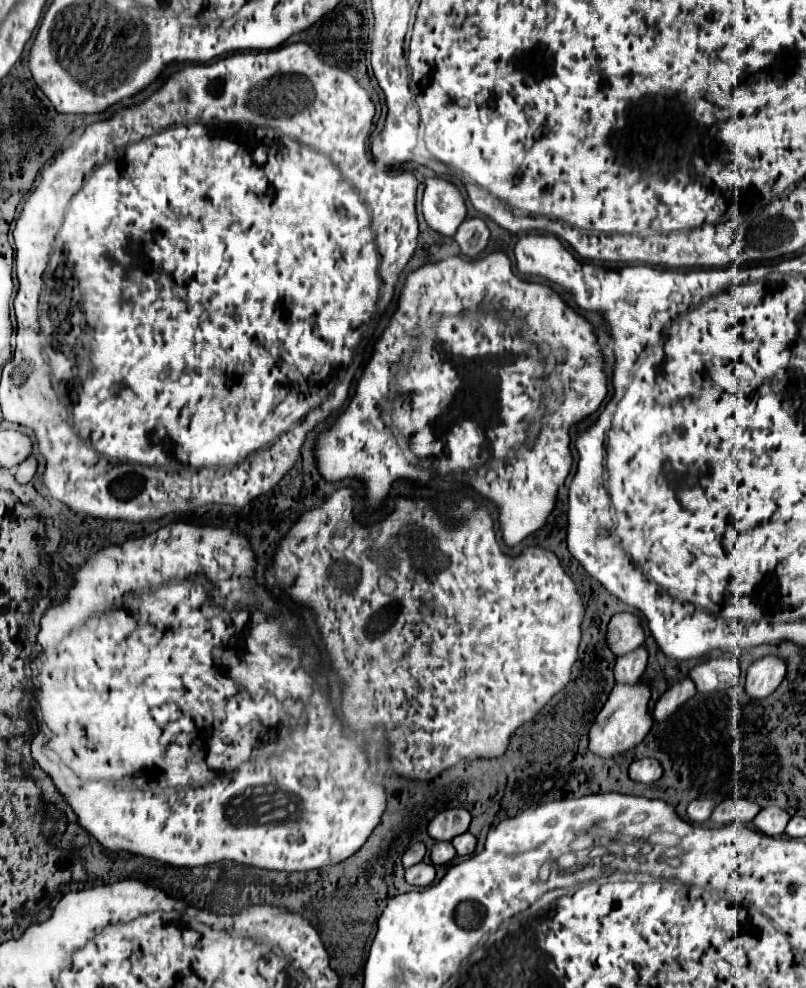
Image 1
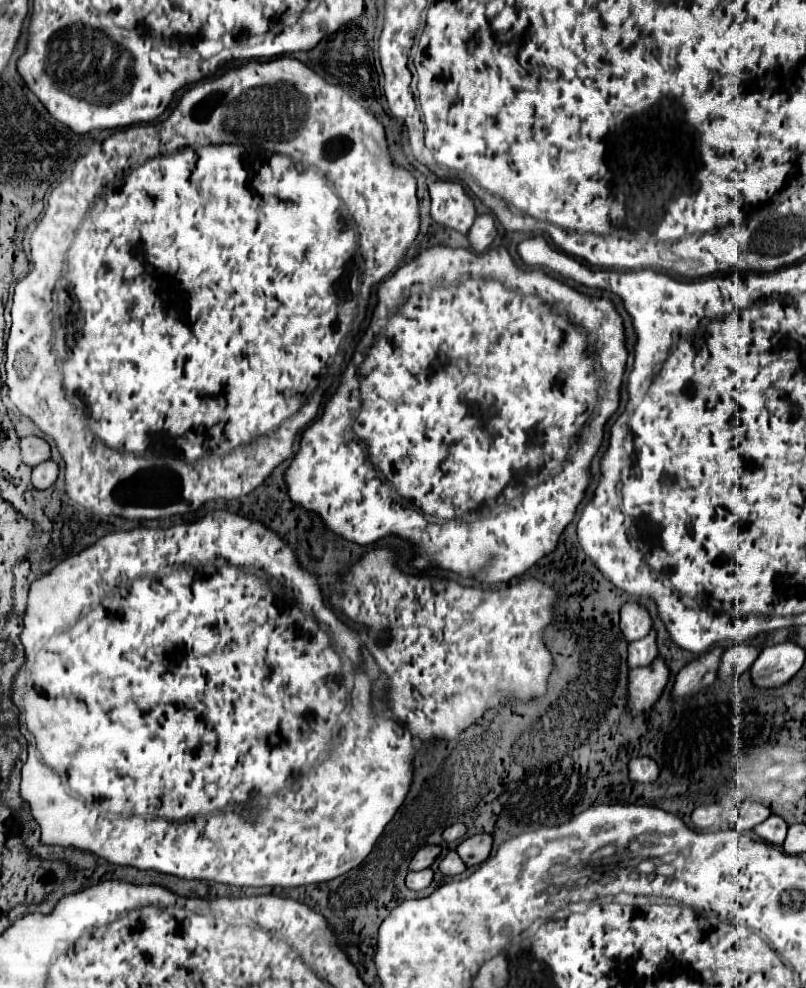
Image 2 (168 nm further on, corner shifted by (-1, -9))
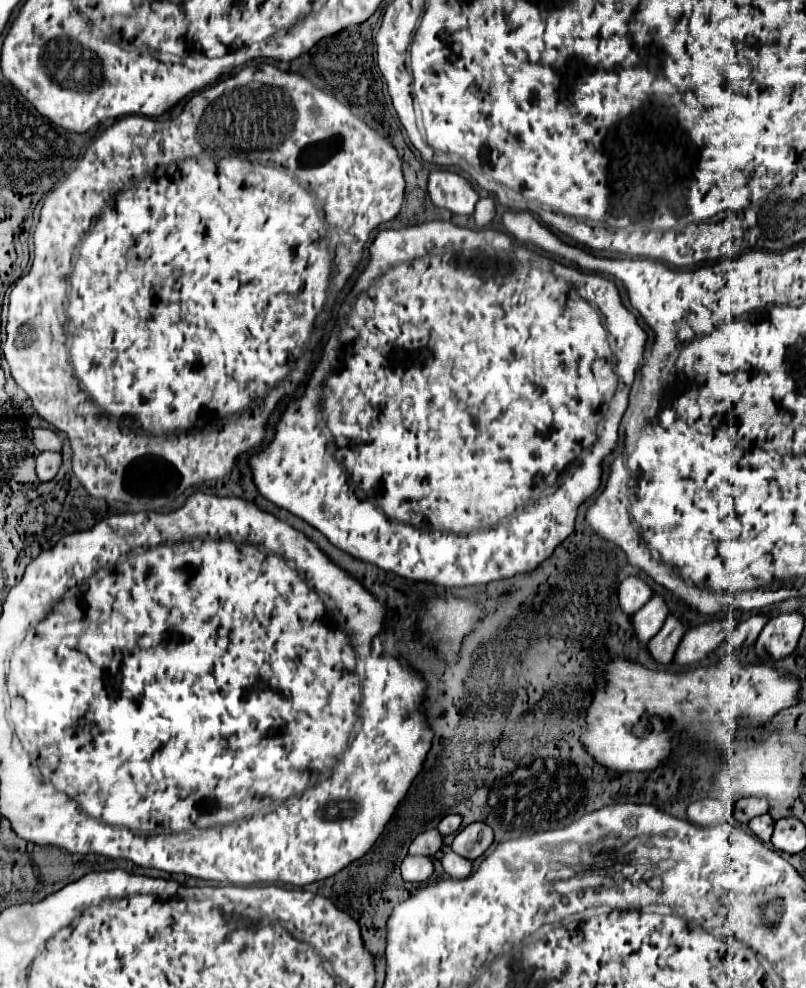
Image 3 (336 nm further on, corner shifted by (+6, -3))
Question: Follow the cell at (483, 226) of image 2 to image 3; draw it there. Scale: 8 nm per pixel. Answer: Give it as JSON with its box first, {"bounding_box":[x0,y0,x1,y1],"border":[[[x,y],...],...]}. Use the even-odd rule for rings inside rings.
{"bounding_box":[474,196,496,228],"border":[[[492,196],[478,200],[476,210],[474,210],[474,220],[476,220],[478,228],[484,228],[494,218],[494,212],[496,212],[496,206],[494,206],[494,198]]]}

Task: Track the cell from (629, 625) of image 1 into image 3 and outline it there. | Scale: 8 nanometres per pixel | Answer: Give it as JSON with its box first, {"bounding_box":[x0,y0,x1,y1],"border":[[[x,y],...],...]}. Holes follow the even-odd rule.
{"bounding_box":[618,576,652,616],"border":[[[640,576],[624,578],[618,588],[620,606],[628,616],[632,616],[638,608],[642,608],[650,600],[650,596],[652,596],[652,590]]]}

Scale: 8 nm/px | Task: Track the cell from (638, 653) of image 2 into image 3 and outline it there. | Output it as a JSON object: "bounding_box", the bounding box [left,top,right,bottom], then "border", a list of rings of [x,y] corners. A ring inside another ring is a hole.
{"bounding_box":[632,594,668,642],"border":[[[654,594],[634,616],[632,616],[632,624],[636,630],[636,636],[642,642],[648,642],[664,624],[668,616],[668,606],[664,602],[664,598],[660,594]]]}

